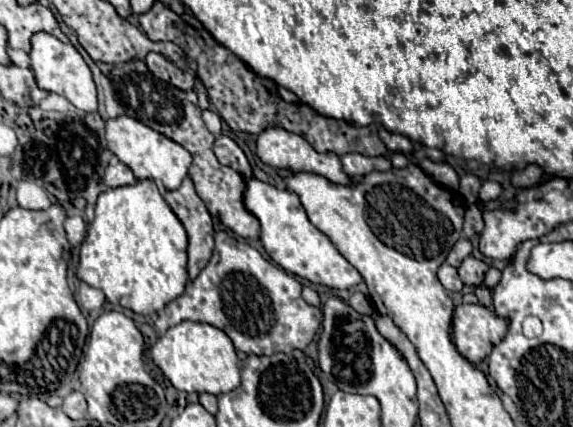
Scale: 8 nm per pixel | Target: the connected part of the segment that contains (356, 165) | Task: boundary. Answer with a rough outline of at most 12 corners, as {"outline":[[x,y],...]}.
{"outline":[[341,156],[345,174],[355,180],[373,170],[389,170],[383,156]]}

